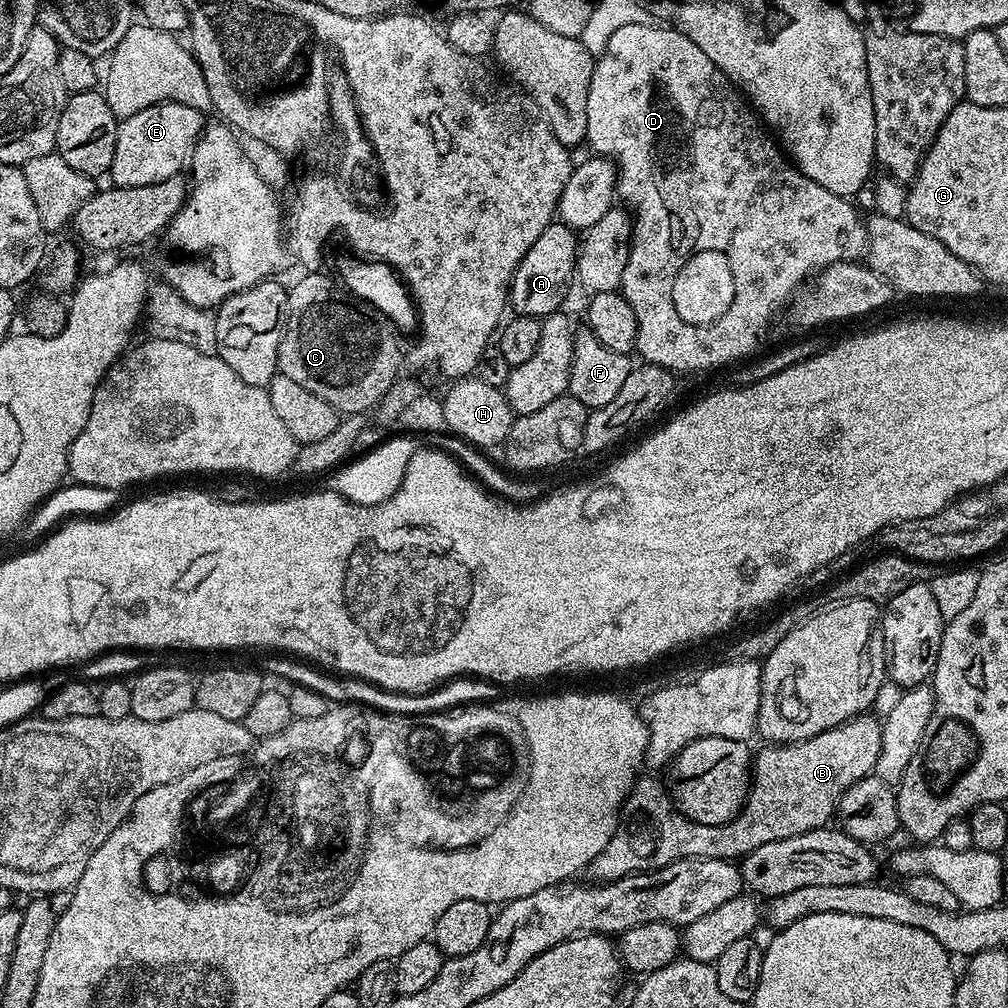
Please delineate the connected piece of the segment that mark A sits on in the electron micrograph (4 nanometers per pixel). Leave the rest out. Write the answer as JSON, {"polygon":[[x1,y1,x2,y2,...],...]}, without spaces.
{"polygon":[[553,222,538,234,534,246,526,250,526,258,516,267,510,289,510,304,521,316,543,318,561,311,568,296,568,283,576,274,576,255,580,250,577,229,563,222]]}

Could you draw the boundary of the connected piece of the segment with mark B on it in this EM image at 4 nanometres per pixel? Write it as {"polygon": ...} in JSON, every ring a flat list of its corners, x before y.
{"polygon":[[861,714,854,717,852,720,848,720,844,724,834,726,830,730,826,730,822,734,814,734,814,738,806,738,805,740,799,740,793,744,772,744,771,746,764,746,760,753,755,753,754,767,750,772,750,783,748,785,748,797,744,799,744,806,741,808,739,814,734,817,730,822,725,824,719,824,718,826,706,826,702,822,694,822,689,816,683,816,677,808,672,807,672,798,668,794,668,789,663,783,660,784,656,780,651,780,650,777,641,775,637,779,636,783,632,786,632,791,628,794,628,799,624,801,622,808,625,813,636,812,632,817,625,819,617,828,616,833,610,838,610,842,606,842,606,846,600,854,592,859,590,865,590,873,592,872,591,879,596,882,607,882,610,880,620,880,624,876,635,876,637,874,643,874,646,872,656,872,660,868,670,866,674,862,679,860,695,860,697,858,701,860,726,860,729,862,736,862,747,855,752,850,758,850,758,847,764,846,769,842,781,841,783,838,797,837,798,834,808,833,810,830,823,828,831,820,830,816,835,817,837,815,837,804,840,801,843,792,854,786,856,782,865,776,869,775,875,769,876,766,876,751,880,748,880,729,882,727,879,719,875,720,872,714]]}

